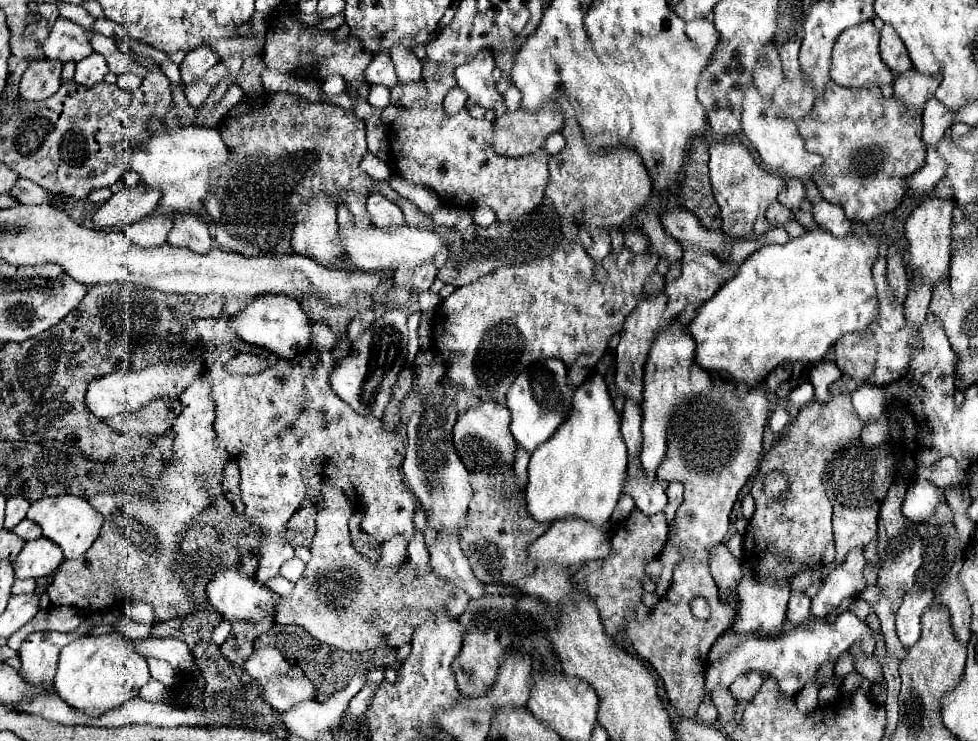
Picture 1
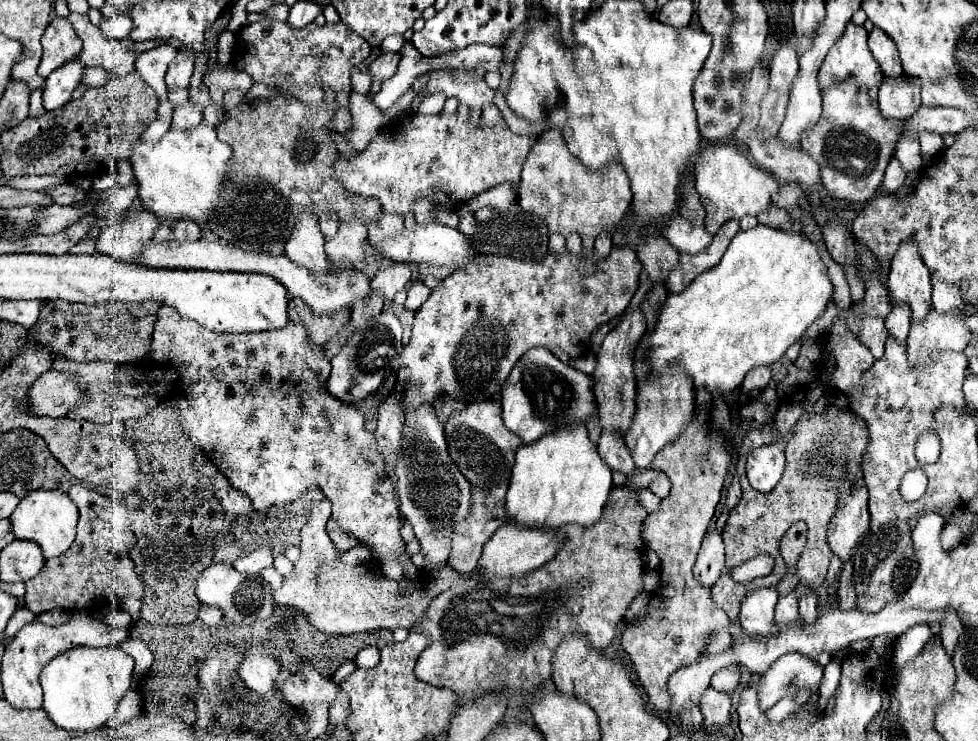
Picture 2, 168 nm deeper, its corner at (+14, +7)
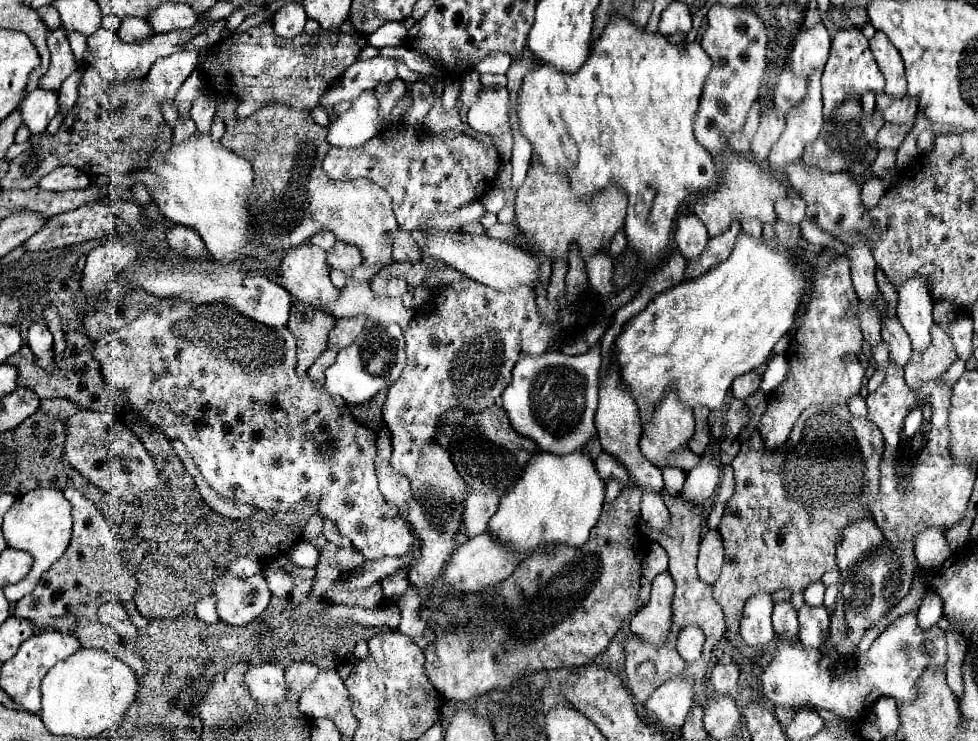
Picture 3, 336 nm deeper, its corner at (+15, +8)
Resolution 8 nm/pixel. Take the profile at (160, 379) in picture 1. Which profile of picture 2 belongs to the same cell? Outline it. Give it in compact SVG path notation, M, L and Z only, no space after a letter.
M53 370L41 374L29 386L23 410L35 416L67 416L67 412L75 410L85 397L83 390L71 376L73 375Z

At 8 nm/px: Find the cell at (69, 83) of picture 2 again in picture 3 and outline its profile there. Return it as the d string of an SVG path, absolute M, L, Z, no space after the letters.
M36 89L28 93L20 103L20 111L30 133L42 133L48 127L48 121L58 113L58 91Z

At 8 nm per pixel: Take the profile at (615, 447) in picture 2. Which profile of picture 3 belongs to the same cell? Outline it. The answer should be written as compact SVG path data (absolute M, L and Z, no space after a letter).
M602 451L594 463L596 463L596 469L598 469L598 473L600 473L600 477L602 477L604 481L608 481L610 477L614 477L614 479L622 481L624 487L630 483L630 475L628 475L628 471L624 469L624 465L620 465L620 461L618 461L616 457L612 457L610 453Z

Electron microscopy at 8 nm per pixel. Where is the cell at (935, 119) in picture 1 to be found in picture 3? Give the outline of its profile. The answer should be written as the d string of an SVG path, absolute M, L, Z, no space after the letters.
M880 149L878 151L878 159L872 165L874 175L882 175L886 169L896 165L896 151L894 149Z

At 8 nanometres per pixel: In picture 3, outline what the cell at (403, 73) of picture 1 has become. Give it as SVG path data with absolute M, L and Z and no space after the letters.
M374 57L366 61L356 61L348 71L334 83L320 99L319 104L328 108L340 101L356 99L364 89L374 89L378 83L390 83L396 79L396 61L388 57Z

